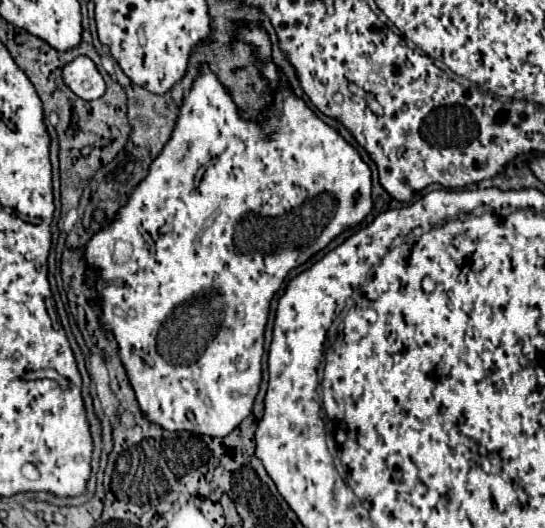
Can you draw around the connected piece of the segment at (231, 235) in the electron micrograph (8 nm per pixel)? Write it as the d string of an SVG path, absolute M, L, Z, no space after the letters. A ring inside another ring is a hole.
M250 21L250 23L244 23L242 27L236 27L236 39L254 47L256 59L262 67L262 77L268 83L272 101L266 105L264 121L256 121L256 119L244 121L230 91L218 81L216 73L210 69L208 63L200 63L198 77L194 79L190 93L184 97L174 131L172 131L168 143L164 145L164 149L160 151L160 155L150 163L148 175L134 187L128 203L118 209L114 219L106 227L96 231L84 247L86 267L90 271L98 271L98 277L100 277L94 281L96 299L98 299L98 307L100 307L100 327L104 333L112 333L118 343L118 353L120 353L122 365L128 373L130 385L134 389L138 409L144 413L144 417L150 423L156 423L166 431L192 431L192 433L212 435L212 437L226 437L252 411L252 403L254 403L254 397L256 397L260 381L262 381L260 361L262 361L262 353L264 353L264 327L268 321L270 299L280 289L284 277L290 273L290 269L306 263L314 253L324 249L344 229L356 227L372 209L372 197L370 197L372 171L370 171L370 167L362 161L358 149L354 149L334 127L326 125L300 97L296 97L290 81L280 73L280 69L272 61L272 41L270 41L268 31L262 27L262 23ZM118 239L130 241L134 245L132 259L124 265L116 265L112 261L114 241L118 241ZM248 247L280 247L280 249L276 249L276 251L258 251L256 249L254 251Z

